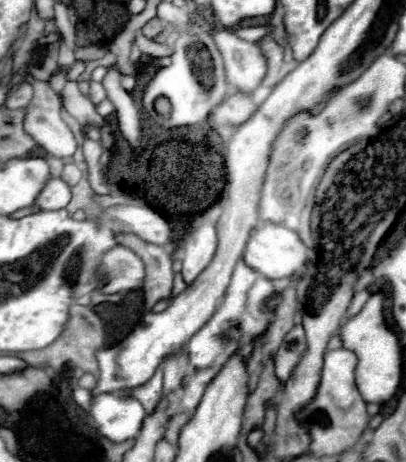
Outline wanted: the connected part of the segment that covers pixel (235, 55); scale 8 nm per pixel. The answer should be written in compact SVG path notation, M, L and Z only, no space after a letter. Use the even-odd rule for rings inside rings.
M212 31L212 37L222 53L228 83L236 91L254 91L268 71L268 61L260 45L244 41L228 31Z

